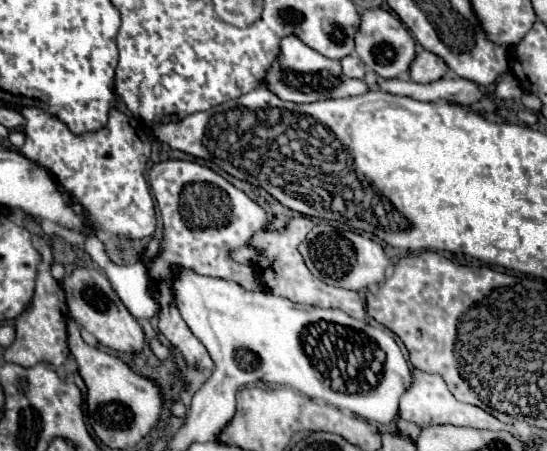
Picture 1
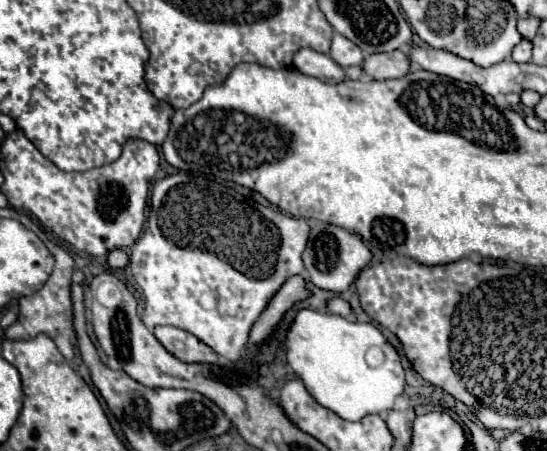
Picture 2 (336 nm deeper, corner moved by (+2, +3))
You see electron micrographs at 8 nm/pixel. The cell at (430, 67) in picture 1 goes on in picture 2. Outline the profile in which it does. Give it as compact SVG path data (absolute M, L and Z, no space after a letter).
M402 50L372 54L364 60L364 72L370 74L374 80L402 78L410 72L410 56Z

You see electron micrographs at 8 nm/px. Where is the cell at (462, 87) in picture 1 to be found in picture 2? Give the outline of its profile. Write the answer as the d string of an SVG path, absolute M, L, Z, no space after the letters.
M300 48L294 54L294 68L306 76L320 78L322 82L342 82L346 78L342 66L338 66L330 56L312 48Z

